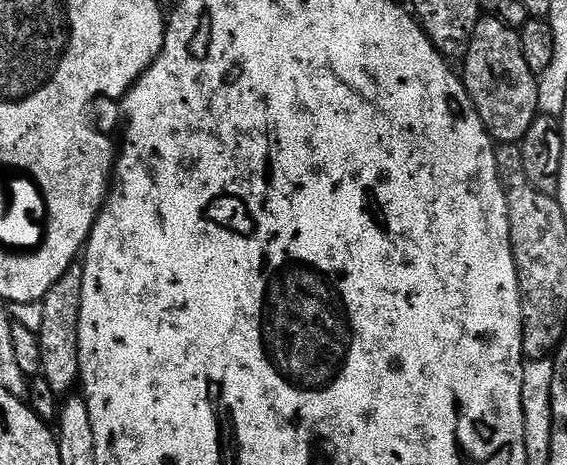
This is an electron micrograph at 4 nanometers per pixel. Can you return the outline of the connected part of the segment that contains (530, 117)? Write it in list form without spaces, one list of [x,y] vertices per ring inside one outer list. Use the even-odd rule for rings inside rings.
[[[494,16],[480,17],[461,65],[463,86],[488,134],[499,144],[522,142],[539,114],[539,83],[525,64],[520,35]]]

